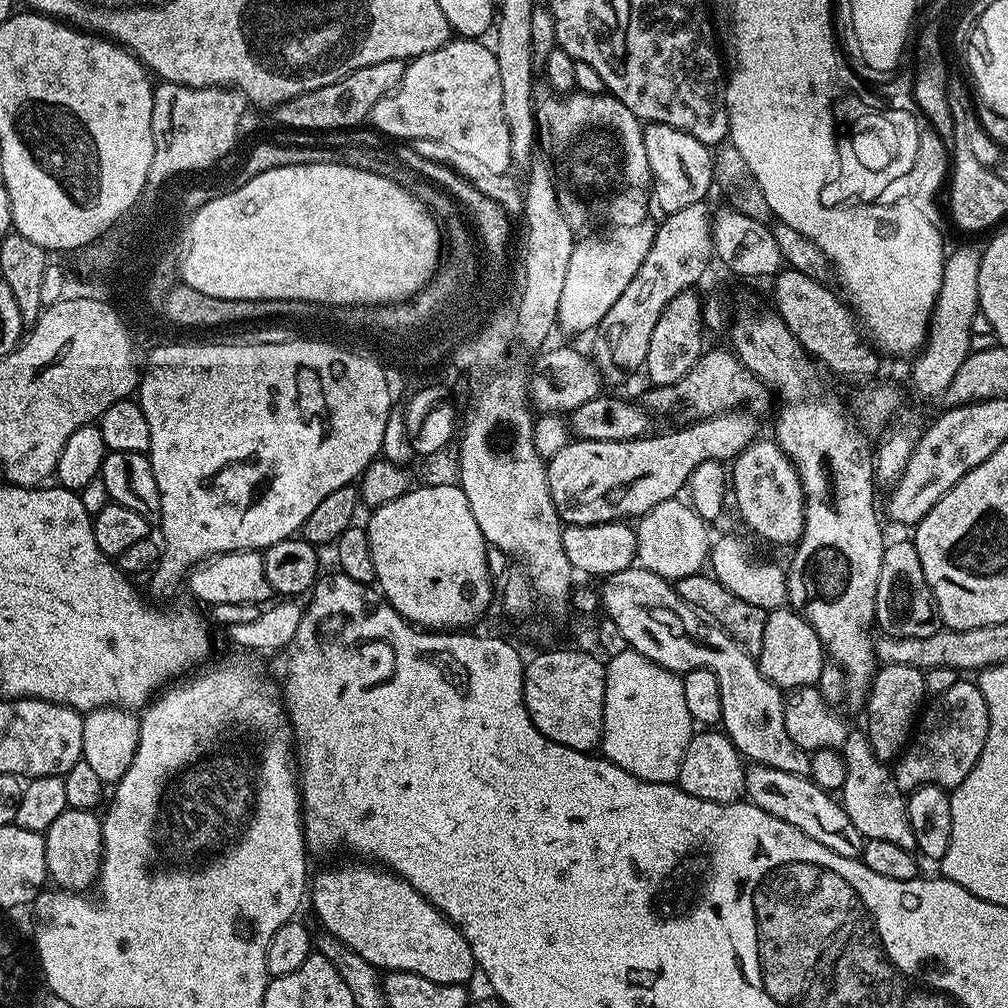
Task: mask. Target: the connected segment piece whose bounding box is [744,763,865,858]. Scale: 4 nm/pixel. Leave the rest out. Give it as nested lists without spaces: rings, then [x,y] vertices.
[[[749,763],[744,769],[744,790],[747,799],[766,810],[766,814],[774,814],[774,818],[782,818],[782,822],[790,822],[806,838],[814,838],[814,842],[822,842],[834,854],[842,854],[853,858],[864,851],[864,836],[850,822],[850,814],[846,814],[843,803],[833,793],[819,788],[808,776],[790,774],[782,770],[774,770],[765,764]]]

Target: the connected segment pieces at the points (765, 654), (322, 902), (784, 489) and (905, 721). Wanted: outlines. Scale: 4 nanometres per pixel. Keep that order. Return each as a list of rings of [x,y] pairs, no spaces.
[[[791,607],[771,609],[764,617],[762,642],[758,646],[758,663],[764,677],[781,690],[807,688],[815,685],[826,663],[824,643],[799,612]]]
[[[356,862],[360,864],[340,864],[337,868],[324,868],[320,873],[313,875],[310,880],[310,904],[312,900],[312,908],[316,911],[316,916],[320,919],[320,924],[327,935],[333,936],[335,940],[340,941],[344,947],[354,950],[354,954],[362,954],[362,958],[366,958],[366,962],[370,962],[378,970],[389,972],[409,972],[410,974],[418,974],[422,978],[426,978],[435,984],[463,984],[469,983],[472,972],[477,971],[476,959],[470,950],[470,946],[466,942],[466,938],[462,938],[462,934],[455,926],[448,921],[440,909],[436,908],[425,896],[418,894],[418,890],[414,890],[414,886],[410,886],[410,882],[406,882],[403,878],[394,872],[389,872],[383,867],[377,866],[372,862]]]
[[[757,439],[731,461],[730,492],[736,495],[736,508],[750,531],[772,544],[799,544],[804,533],[804,484],[775,439]]]
[[[897,664],[877,667],[866,693],[866,709],[868,708],[866,735],[879,760],[892,762],[903,752],[904,745],[908,743],[918,723],[924,699],[926,700],[924,672],[921,669]]]

